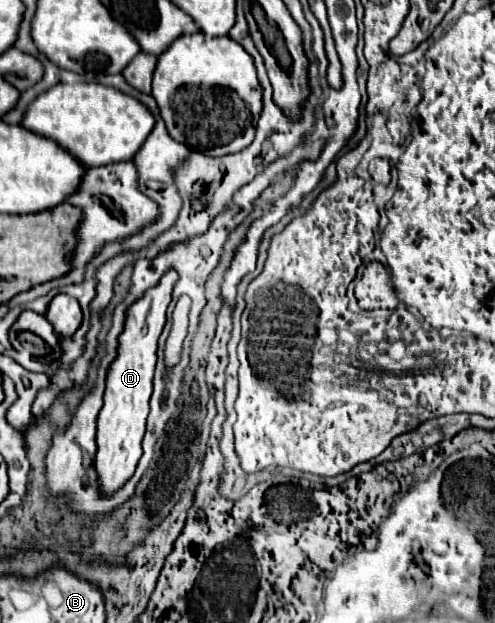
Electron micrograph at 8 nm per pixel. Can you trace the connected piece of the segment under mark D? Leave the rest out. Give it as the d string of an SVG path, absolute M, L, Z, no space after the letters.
M168 271L156 287L146 291L146 295L128 309L124 331L120 335L118 357L112 363L106 379L104 407L98 415L96 471L98 471L98 491L102 497L104 497L104 487L108 493L106 497L112 497L118 489L122 489L128 477L132 477L138 459L142 457L142 437L146 431L148 401L152 395L152 375L156 365L158 337L166 321L166 307L170 303L172 285L176 281L178 273Z

